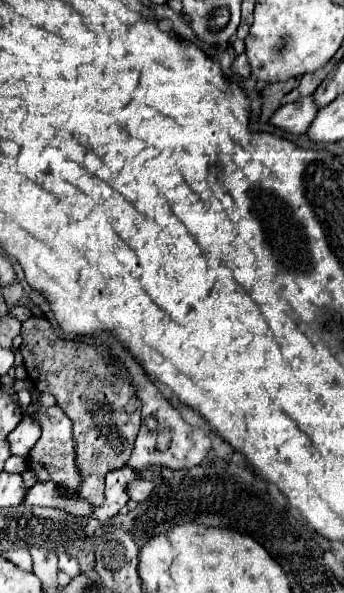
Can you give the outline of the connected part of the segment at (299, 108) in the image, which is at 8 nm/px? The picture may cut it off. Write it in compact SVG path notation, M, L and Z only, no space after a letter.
M312 96L308 98L300 98L292 104L282 106L280 110L274 112L274 116L270 118L270 124L276 128L282 128L290 134L304 134L310 126L310 122L314 120L318 108L312 102Z

